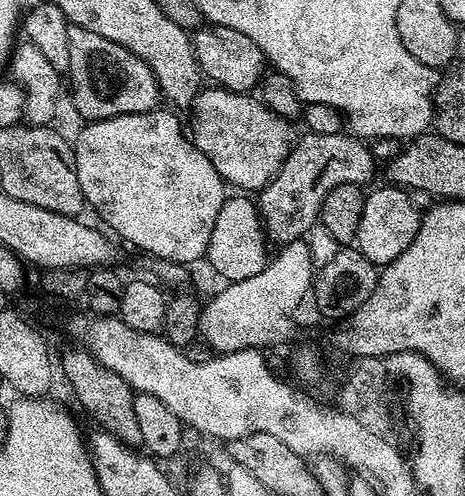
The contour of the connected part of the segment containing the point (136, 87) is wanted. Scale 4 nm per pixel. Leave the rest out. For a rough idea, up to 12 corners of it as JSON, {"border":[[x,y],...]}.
{"border":[[69,26],[72,103],[81,120],[155,111],[146,61]]}

